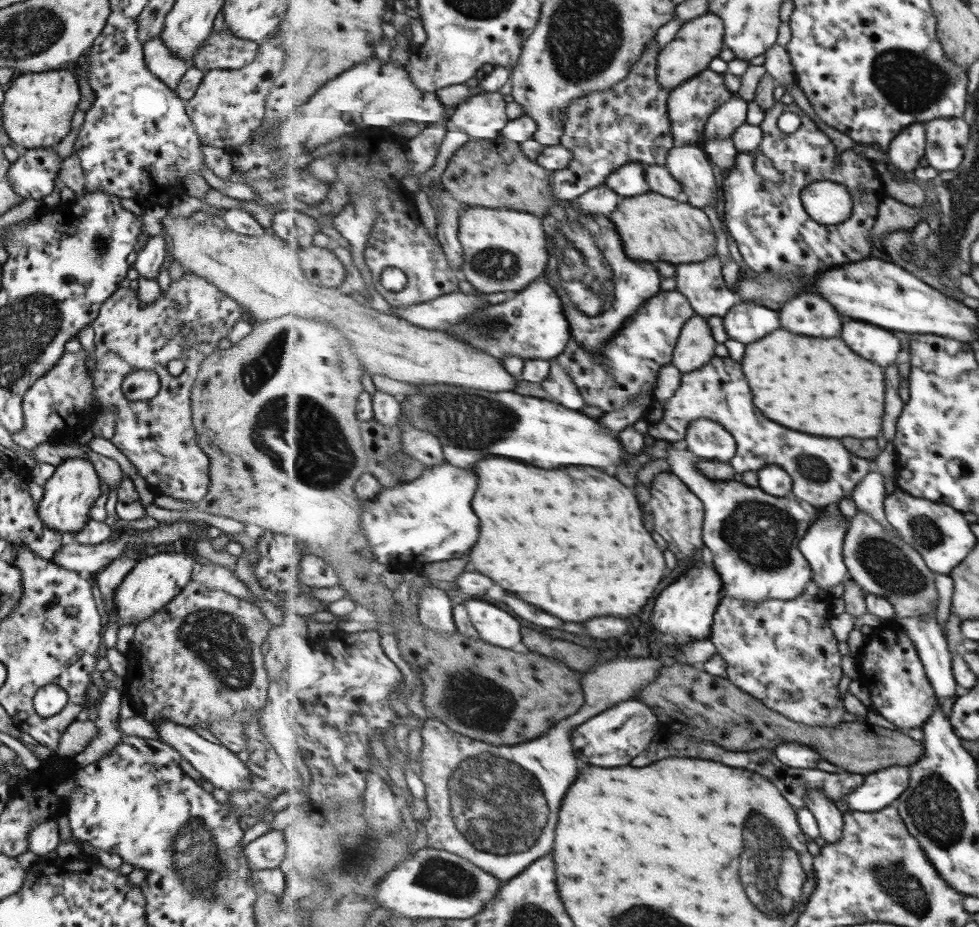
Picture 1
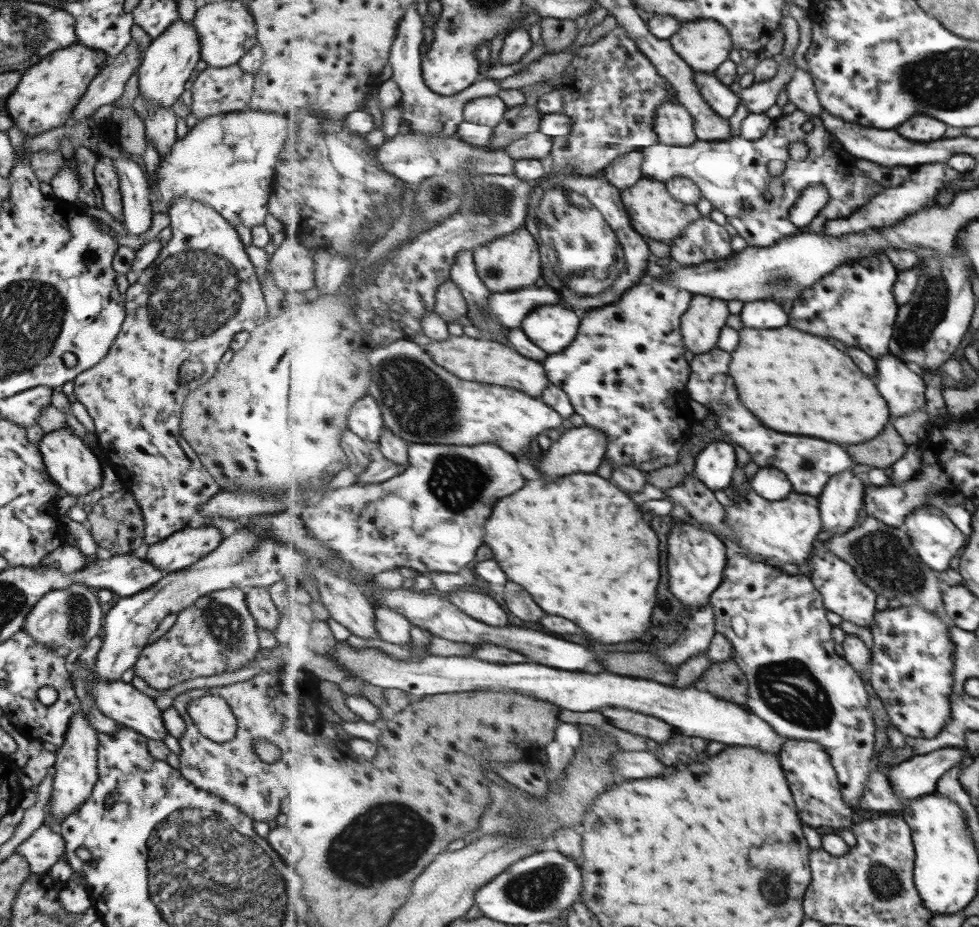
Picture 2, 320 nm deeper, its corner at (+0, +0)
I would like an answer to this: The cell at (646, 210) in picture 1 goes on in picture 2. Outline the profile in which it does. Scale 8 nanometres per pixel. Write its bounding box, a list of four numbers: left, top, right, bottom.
[622,177,702,243]

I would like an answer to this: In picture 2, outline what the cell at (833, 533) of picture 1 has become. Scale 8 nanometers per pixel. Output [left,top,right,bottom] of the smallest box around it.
[819,469,866,533]

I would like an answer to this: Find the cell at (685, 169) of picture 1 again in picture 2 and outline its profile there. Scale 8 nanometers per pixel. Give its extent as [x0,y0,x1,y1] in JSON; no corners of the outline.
[654,96,699,146]

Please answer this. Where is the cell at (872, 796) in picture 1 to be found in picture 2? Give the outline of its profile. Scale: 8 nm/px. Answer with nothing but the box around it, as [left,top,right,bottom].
[887,747,963,801]

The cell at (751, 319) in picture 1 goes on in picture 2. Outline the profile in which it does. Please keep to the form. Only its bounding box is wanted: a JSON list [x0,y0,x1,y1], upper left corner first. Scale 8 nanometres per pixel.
[742,300,789,328]

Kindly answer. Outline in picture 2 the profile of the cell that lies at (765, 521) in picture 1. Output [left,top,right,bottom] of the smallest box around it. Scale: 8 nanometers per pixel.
[716,481,824,570]

